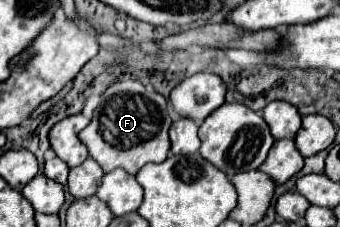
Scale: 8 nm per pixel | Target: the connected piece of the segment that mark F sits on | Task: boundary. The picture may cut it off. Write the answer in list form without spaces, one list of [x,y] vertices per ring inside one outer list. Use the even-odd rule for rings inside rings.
[[[118,81],[104,91],[90,125],[80,131],[80,141],[104,173],[122,167],[130,175],[136,175],[146,163],[162,163],[166,159],[170,151],[170,123],[168,103],[160,93],[150,93],[140,81]]]

